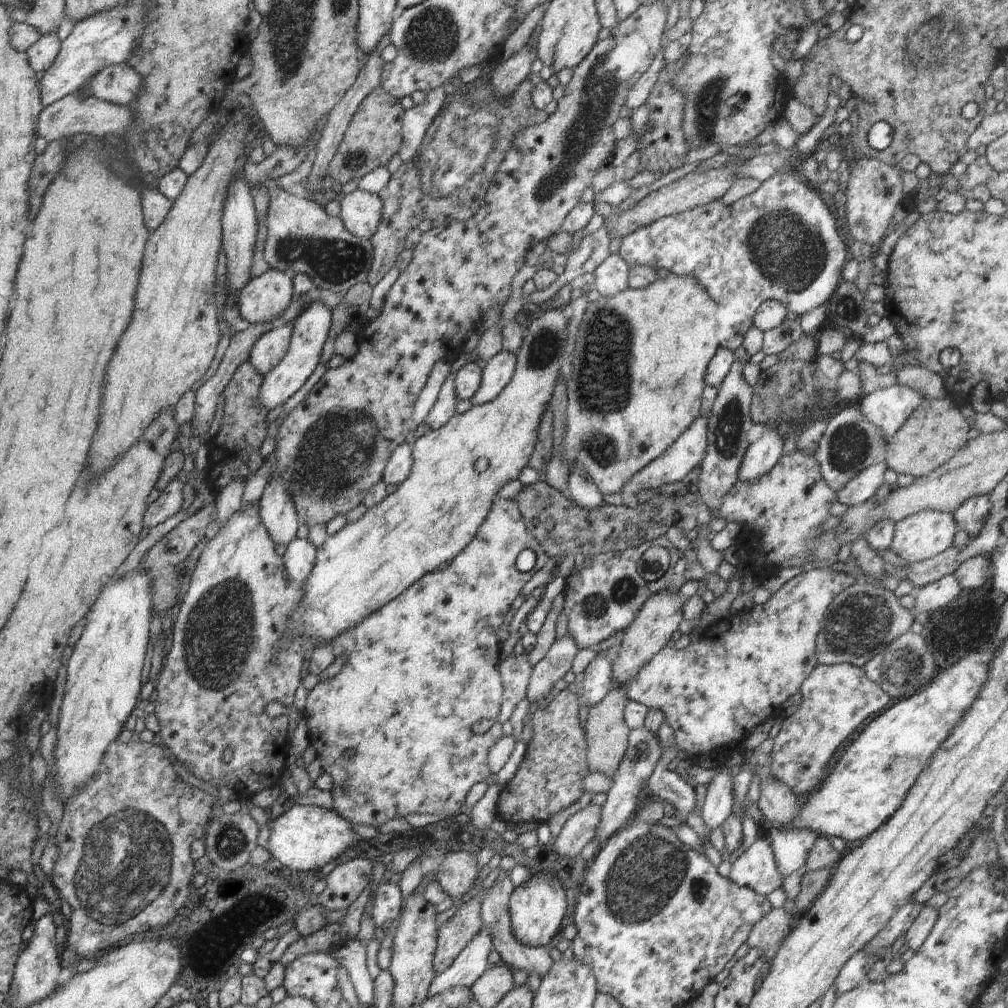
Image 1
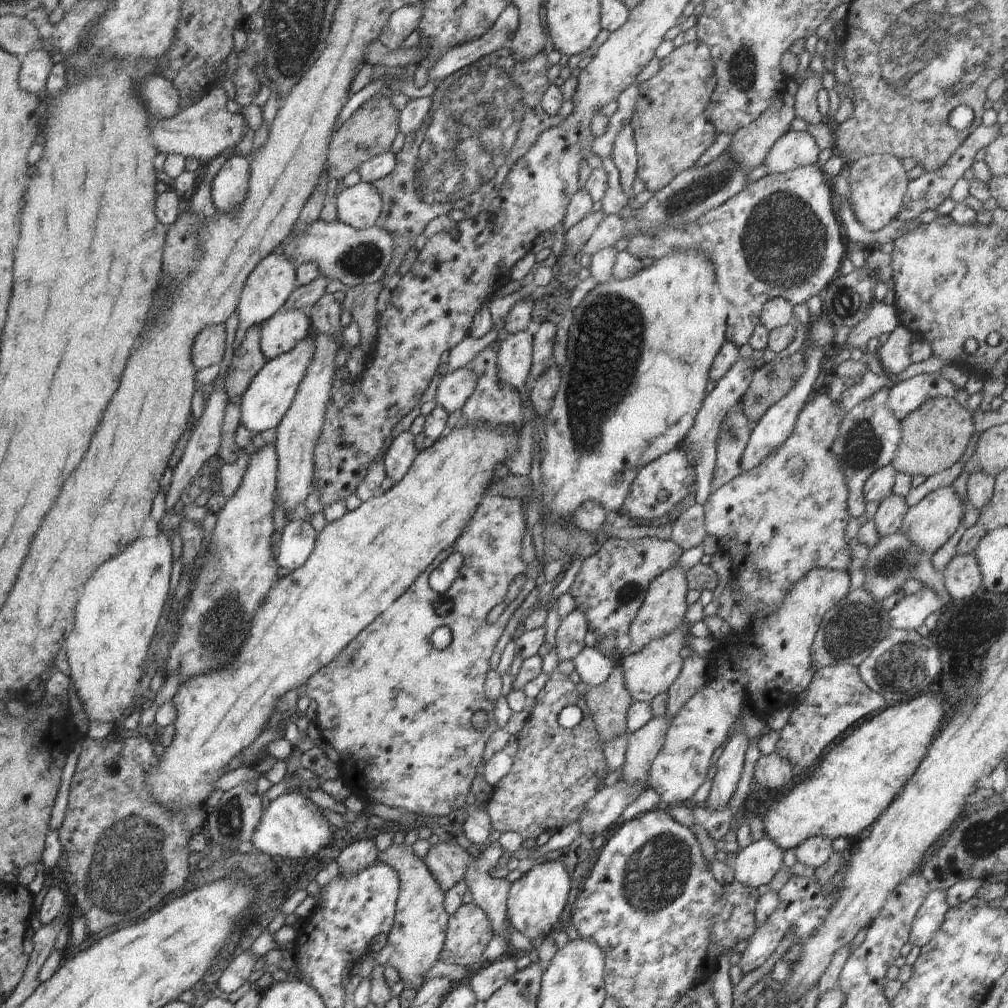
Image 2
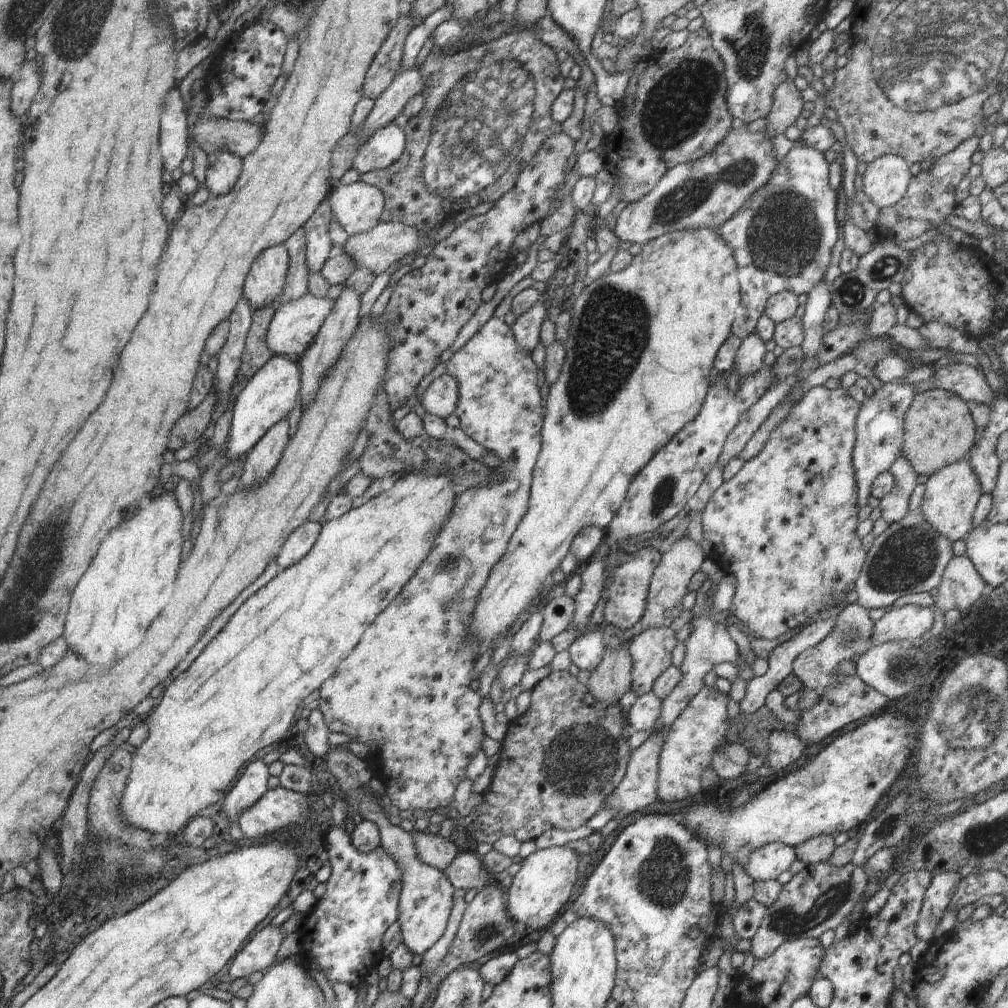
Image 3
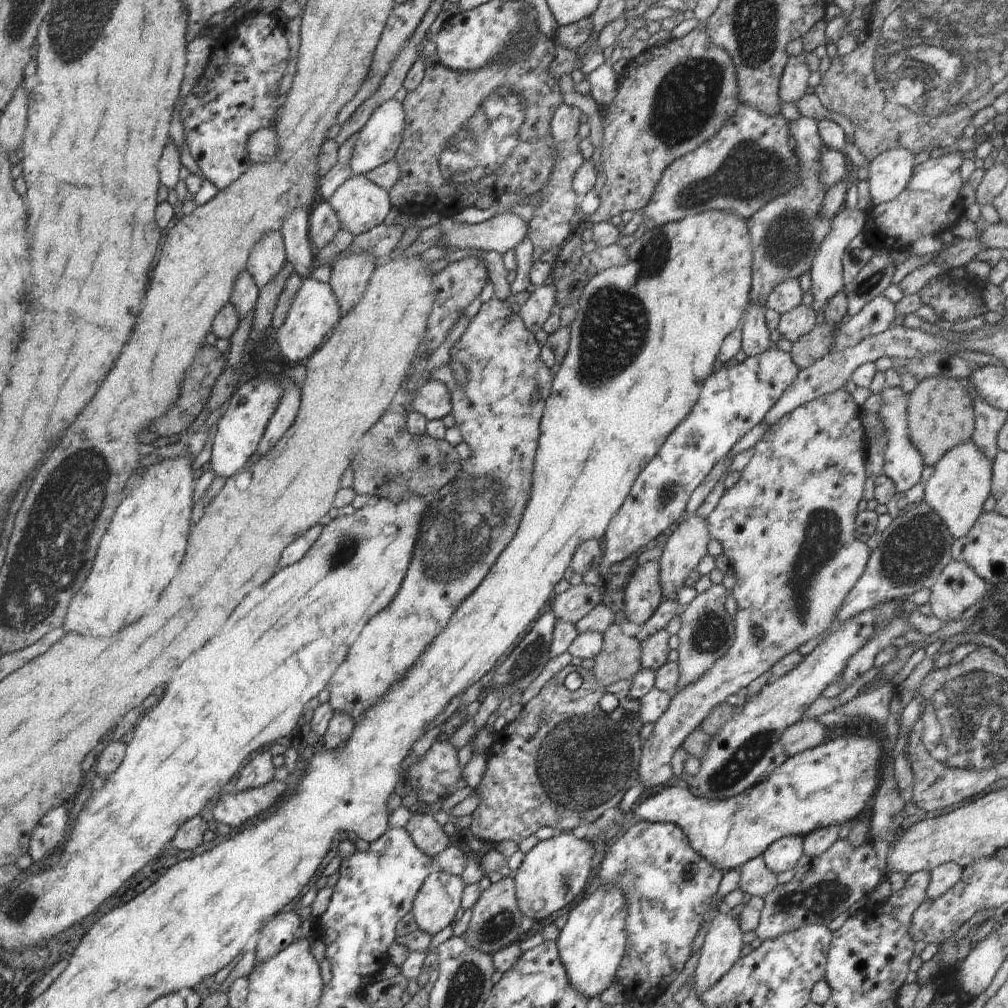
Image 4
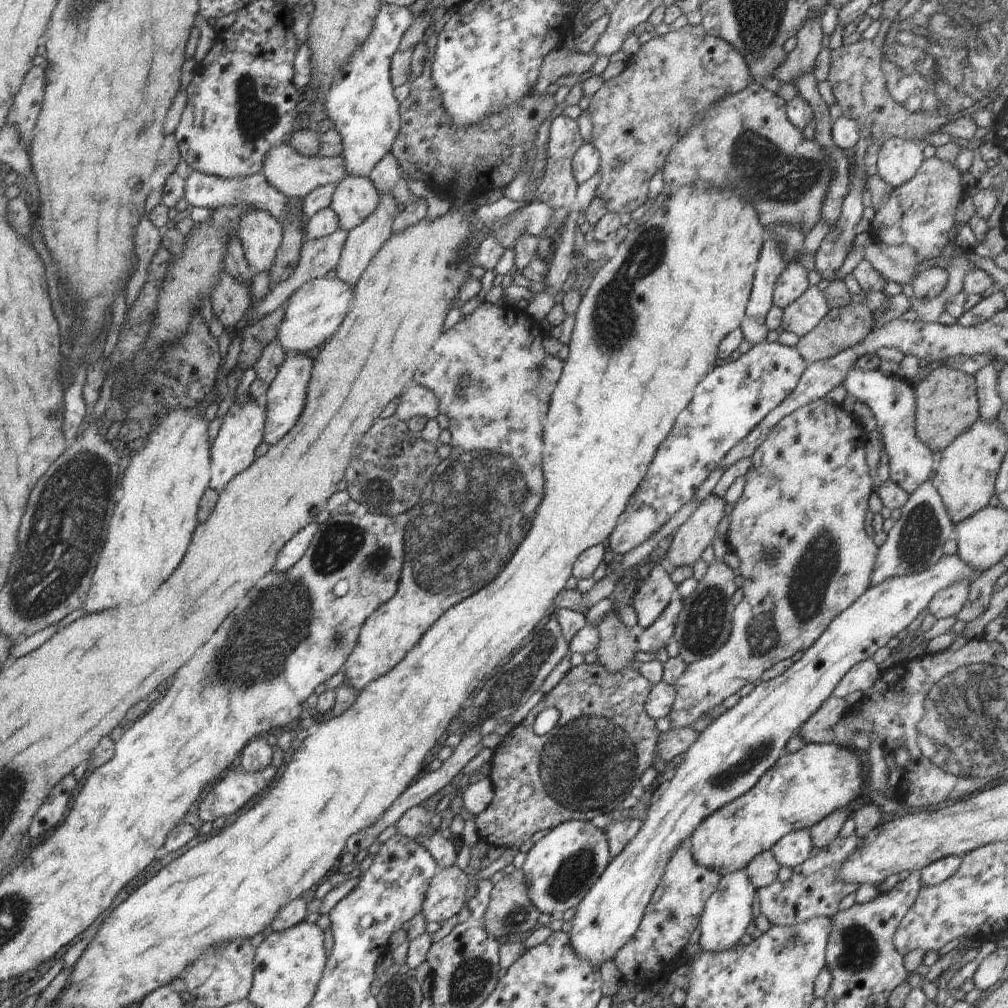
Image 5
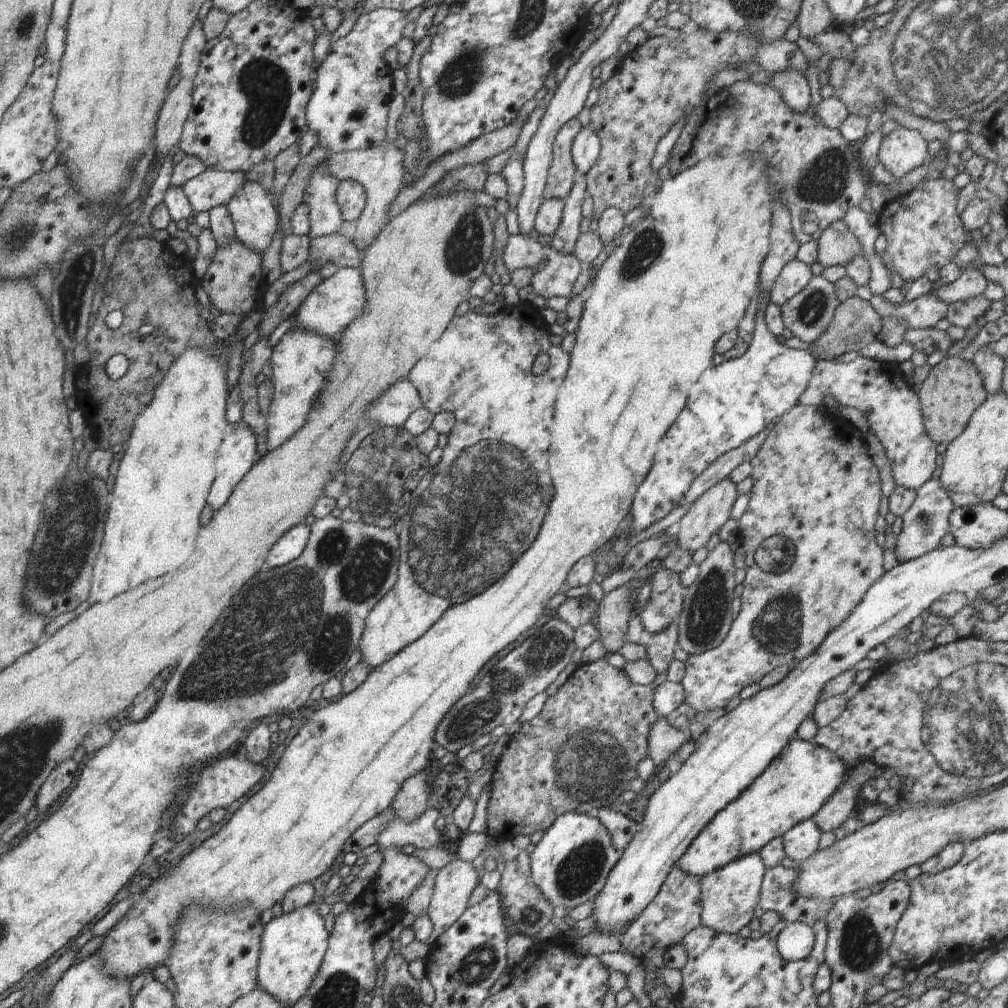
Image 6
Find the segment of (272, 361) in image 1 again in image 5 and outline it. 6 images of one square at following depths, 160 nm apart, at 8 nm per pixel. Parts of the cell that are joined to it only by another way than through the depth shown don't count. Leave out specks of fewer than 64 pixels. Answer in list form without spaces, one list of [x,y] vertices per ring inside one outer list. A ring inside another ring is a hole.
[[[326,277],[306,282],[300,286],[288,301],[284,320],[280,324],[276,340],[285,353],[315,353],[340,327],[354,300],[354,287],[340,278],[330,280]]]

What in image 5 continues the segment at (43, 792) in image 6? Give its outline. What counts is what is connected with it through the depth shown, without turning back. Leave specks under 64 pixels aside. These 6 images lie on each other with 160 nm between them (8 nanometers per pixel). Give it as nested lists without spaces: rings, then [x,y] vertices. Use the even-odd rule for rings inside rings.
[[[66,776],[50,794],[50,798],[40,806],[40,810],[36,812],[32,824],[30,824],[30,830],[28,830],[28,836],[30,838],[40,838],[44,836],[46,832],[54,830],[56,824],[60,824],[64,820],[64,812],[68,808],[68,800],[70,796],[74,794],[76,786],[78,786],[75,778]]]

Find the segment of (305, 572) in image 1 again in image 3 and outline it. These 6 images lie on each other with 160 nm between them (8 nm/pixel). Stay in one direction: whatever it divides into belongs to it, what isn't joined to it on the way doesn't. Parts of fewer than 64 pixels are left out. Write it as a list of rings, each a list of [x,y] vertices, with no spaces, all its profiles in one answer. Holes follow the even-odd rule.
[[[308,521],[300,524],[282,544],[282,550],[278,552],[278,565],[290,569],[290,566],[305,558],[316,544],[321,529],[322,526],[316,522]]]

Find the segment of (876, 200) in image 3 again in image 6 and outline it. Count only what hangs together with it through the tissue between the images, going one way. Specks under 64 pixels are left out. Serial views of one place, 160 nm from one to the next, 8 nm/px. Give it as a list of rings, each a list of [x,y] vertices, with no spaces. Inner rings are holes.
[[[904,126],[883,136],[878,156],[879,163],[898,179],[932,159],[922,134]]]

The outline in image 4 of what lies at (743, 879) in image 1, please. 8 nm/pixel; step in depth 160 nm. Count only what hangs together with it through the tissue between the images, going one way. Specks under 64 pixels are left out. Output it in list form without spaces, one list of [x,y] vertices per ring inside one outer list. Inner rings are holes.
[[[790,836],[774,842],[764,854],[764,864],[776,875],[796,869],[797,862],[804,854],[804,837]]]

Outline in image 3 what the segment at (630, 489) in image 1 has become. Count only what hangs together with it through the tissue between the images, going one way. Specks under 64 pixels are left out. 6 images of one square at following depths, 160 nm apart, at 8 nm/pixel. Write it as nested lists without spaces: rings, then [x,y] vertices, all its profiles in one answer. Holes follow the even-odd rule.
[[[756,332],[742,339],[734,364],[736,366],[736,374],[738,374],[738,378],[740,379],[739,384],[742,384],[742,380],[748,378],[750,374],[754,376],[764,366],[766,353],[766,344]]]

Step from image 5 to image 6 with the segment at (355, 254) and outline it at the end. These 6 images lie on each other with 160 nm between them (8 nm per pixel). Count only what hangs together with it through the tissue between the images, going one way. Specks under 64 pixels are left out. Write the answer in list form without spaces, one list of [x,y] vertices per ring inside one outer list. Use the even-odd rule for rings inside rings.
[[[382,140],[380,146],[370,146],[363,150],[346,151],[340,154],[330,154],[328,157],[328,172],[340,181],[354,180],[364,186],[366,192],[365,208],[354,226],[354,235],[350,242],[358,248],[365,249],[374,241],[374,238],[382,232],[382,228],[388,223],[388,210],[392,202],[396,200],[402,188],[404,178],[404,150],[396,146],[396,141],[388,143]]]

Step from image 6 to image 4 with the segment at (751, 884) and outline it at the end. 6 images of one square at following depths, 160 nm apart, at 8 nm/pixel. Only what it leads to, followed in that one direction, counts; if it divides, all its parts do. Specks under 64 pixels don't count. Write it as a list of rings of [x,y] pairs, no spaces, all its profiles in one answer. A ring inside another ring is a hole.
[[[728,914],[714,917],[700,948],[698,966],[694,971],[696,997],[706,994],[740,958],[744,945],[741,916]]]

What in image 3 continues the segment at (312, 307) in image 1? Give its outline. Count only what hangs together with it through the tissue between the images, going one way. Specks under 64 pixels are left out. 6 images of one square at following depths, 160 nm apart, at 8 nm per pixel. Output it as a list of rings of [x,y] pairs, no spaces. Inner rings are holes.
[[[281,355],[270,358],[250,380],[236,393],[236,405],[233,407],[232,426],[226,440],[226,456],[232,460],[240,457],[252,448],[266,435],[274,424],[288,417],[294,408],[299,394],[301,368],[297,360]]]

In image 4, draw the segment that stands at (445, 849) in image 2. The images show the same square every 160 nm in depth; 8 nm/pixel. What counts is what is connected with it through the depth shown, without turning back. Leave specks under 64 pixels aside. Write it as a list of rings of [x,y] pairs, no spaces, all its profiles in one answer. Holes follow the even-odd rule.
[[[413,814],[404,829],[418,849],[423,854],[432,856],[432,859],[451,844],[443,826],[438,824],[433,815]]]

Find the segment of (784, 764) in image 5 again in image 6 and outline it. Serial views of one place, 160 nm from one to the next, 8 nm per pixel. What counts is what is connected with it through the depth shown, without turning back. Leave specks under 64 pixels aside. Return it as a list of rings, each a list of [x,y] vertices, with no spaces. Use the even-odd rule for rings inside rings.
[[[797,737],[791,739],[762,775],[704,826],[686,853],[680,856],[677,868],[702,878],[738,858],[759,853],[766,844],[782,837],[796,824],[811,820],[838,790],[844,776],[843,762],[830,750]]]

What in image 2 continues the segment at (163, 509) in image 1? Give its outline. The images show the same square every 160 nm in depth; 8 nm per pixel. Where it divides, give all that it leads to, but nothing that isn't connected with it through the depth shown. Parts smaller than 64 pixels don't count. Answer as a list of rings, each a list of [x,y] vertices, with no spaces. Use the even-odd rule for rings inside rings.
[[[223,376],[215,389],[209,388],[206,394],[206,406],[203,413],[197,423],[192,426],[192,432],[190,438],[187,440],[184,446],[184,452],[180,462],[173,468],[172,481],[165,497],[165,512],[171,512],[172,510],[178,509],[177,503],[180,501],[180,496],[184,494],[186,487],[190,485],[190,480],[200,472],[200,468],[204,462],[208,459],[218,458],[220,448],[220,434],[222,428],[222,419],[224,416],[224,410],[226,404],[230,402],[225,392],[225,386],[223,382],[225,376]]]

